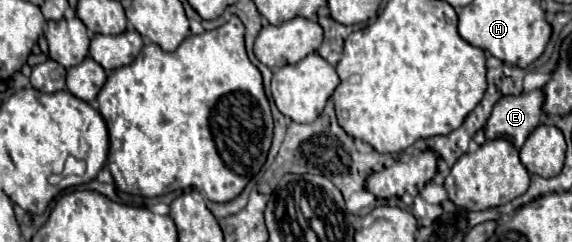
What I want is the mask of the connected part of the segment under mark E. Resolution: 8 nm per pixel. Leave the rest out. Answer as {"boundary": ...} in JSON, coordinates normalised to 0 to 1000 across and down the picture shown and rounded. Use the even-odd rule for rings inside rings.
{"boundary":[[[944,368],[913,384],[906,401],[878,401],[846,525],[853,574],[881,566],[895,583],[906,616],[916,599],[920,566],[944,517],[951,434],[951,384]]]}

